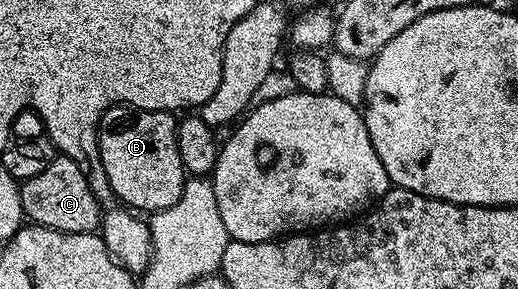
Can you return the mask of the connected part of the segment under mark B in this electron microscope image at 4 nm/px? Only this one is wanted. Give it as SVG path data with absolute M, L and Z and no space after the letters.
M129 105L109 107L98 126L98 148L104 173L108 173L108 185L127 207L138 213L155 213L176 205L188 178L180 161L180 149L176 145L178 119L169 111L140 111Z

